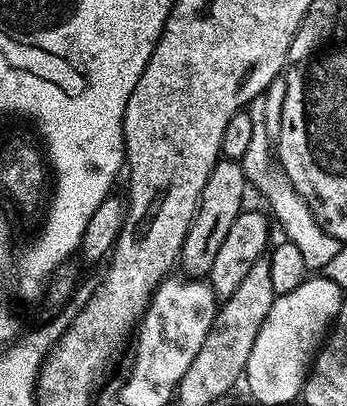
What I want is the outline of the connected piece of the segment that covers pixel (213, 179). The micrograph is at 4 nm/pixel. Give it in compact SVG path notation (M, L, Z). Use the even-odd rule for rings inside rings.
M221 158L211 168L211 176L207 176L207 184L201 193L201 199L193 213L191 228L183 240L183 248L179 259L179 266L188 277L204 279L211 272L215 261L215 255L230 230L231 224L241 215L245 202L245 188L247 181L244 168L240 162L232 162L229 158Z

